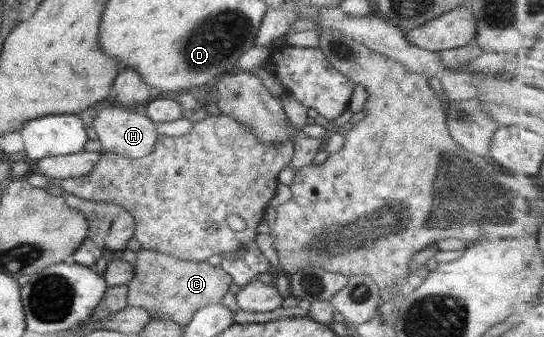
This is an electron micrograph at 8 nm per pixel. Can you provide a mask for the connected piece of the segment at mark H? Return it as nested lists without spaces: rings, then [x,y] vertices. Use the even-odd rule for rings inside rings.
[[[120,105],[108,106],[99,110],[93,120],[94,131],[102,143],[102,153],[114,153],[126,158],[139,159],[149,155],[158,141],[158,131],[154,120],[146,114],[139,114],[133,108],[122,108]]]

